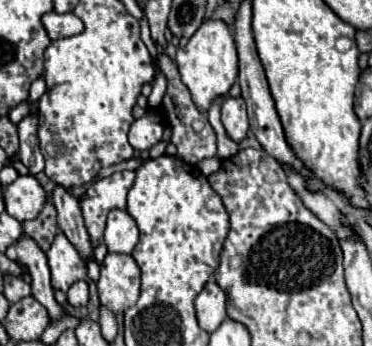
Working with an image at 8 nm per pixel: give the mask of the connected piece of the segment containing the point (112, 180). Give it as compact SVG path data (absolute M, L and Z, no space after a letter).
M118 171L110 177L96 179L80 195L78 203L84 221L90 221L90 241L98 247L104 237L104 225L108 211L126 209L126 195L134 185L134 171Z

